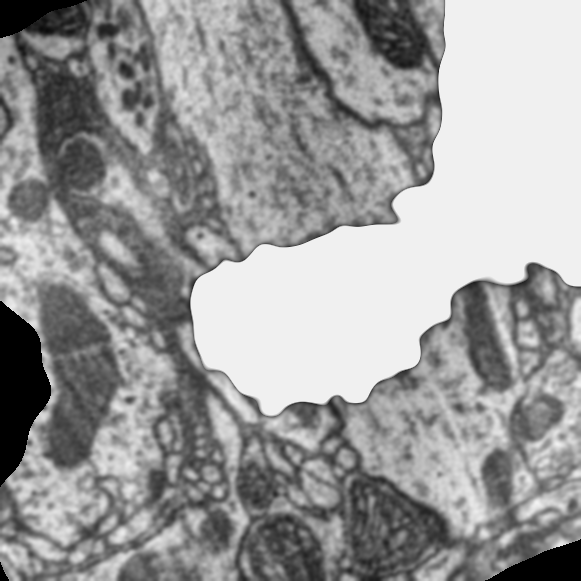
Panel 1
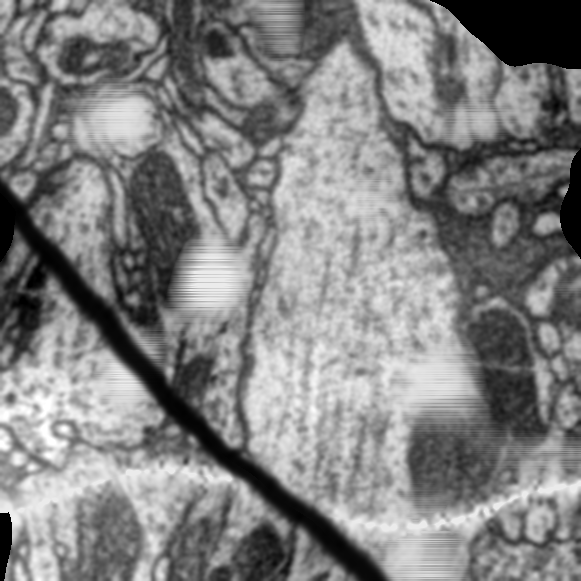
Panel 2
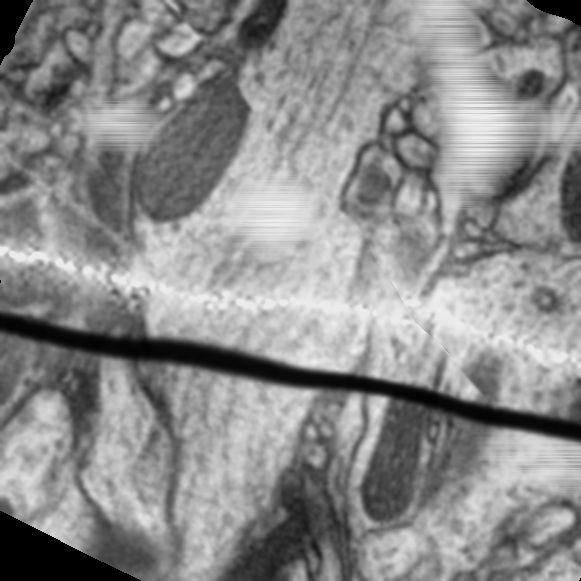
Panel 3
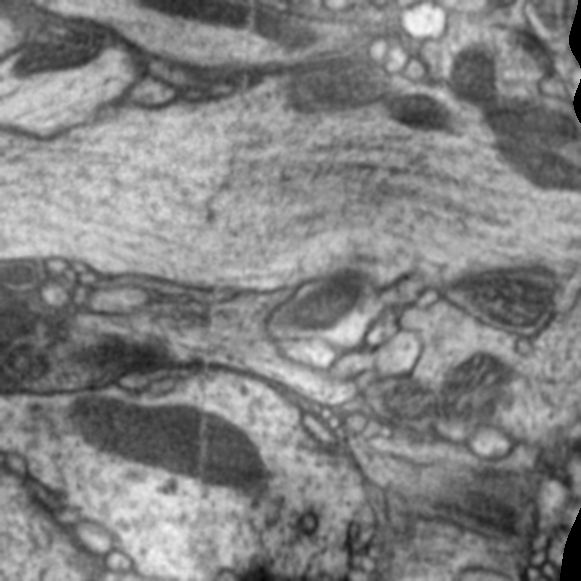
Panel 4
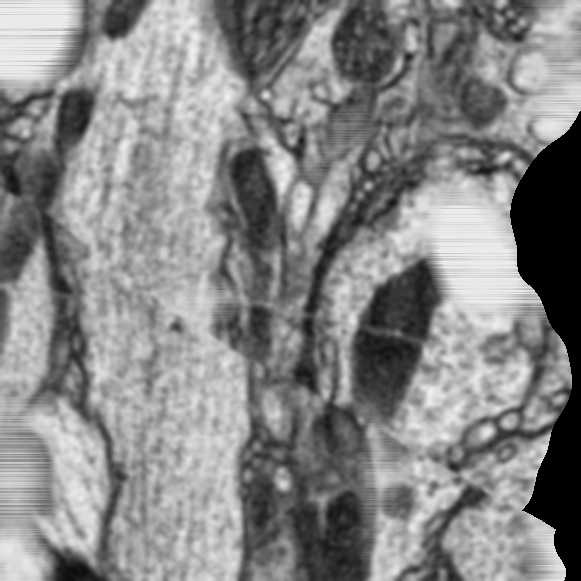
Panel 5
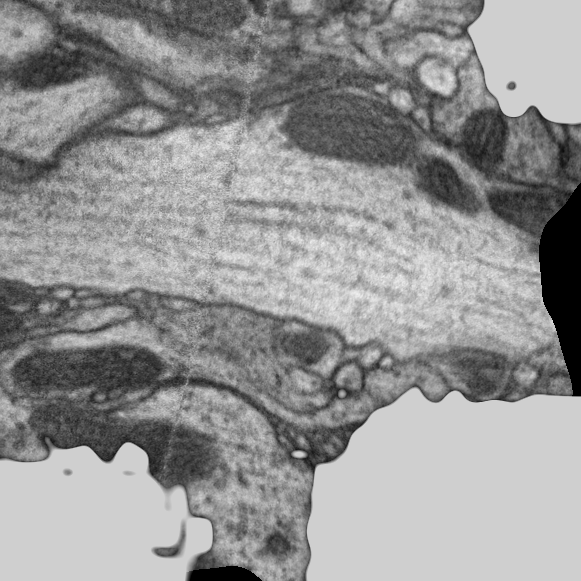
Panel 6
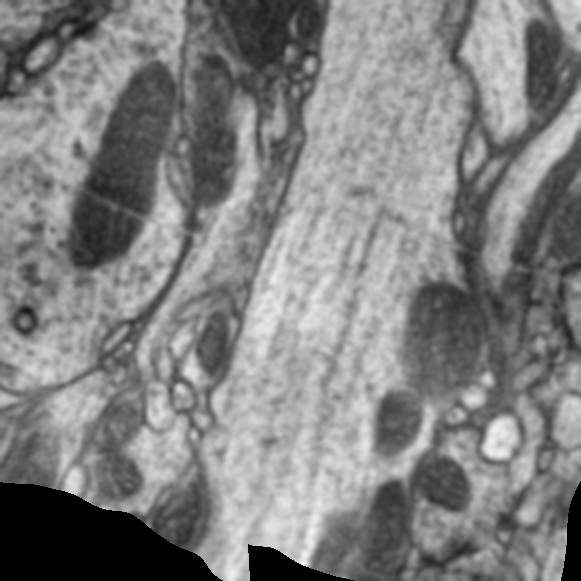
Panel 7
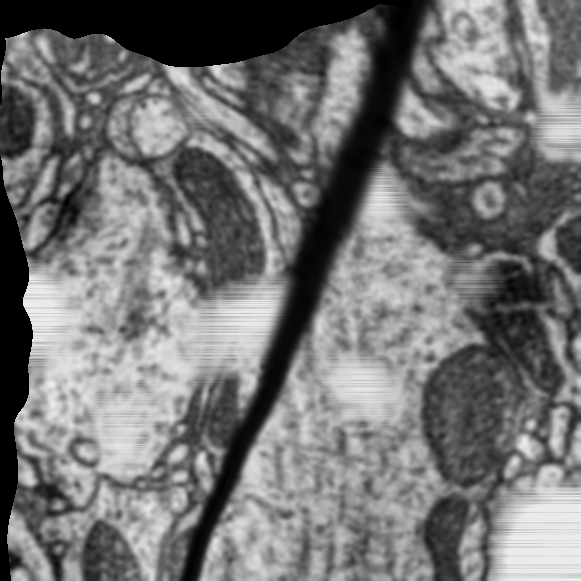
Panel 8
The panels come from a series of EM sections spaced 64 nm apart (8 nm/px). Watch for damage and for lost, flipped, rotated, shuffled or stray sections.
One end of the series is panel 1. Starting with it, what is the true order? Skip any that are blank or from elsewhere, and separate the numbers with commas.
1, 5, 4, 7, 6, 3, 8, 2

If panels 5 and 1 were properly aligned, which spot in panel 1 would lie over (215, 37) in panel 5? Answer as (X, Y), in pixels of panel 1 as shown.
(415, 503)

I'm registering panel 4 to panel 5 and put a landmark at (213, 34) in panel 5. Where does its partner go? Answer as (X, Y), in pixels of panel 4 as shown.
(510, 249)

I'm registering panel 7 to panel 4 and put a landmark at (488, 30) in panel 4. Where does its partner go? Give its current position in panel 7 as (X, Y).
(475, 507)

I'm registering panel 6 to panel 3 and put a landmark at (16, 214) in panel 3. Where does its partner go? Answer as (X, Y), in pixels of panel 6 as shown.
(230, 6)

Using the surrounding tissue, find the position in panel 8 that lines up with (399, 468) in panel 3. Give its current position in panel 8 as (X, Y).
(214, 200)

